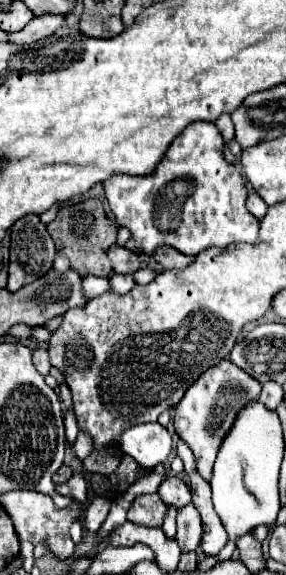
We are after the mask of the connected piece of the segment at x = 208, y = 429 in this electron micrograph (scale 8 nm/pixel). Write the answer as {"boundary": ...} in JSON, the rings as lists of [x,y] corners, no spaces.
{"boundary":[[[222,360],[218,366],[206,370],[184,394],[184,398],[174,408],[174,430],[180,440],[184,440],[196,458],[196,472],[210,482],[212,466],[216,454],[222,446],[224,436],[230,432],[238,412],[258,400],[262,392],[262,384],[258,384],[250,374],[238,370],[230,360]]]}

